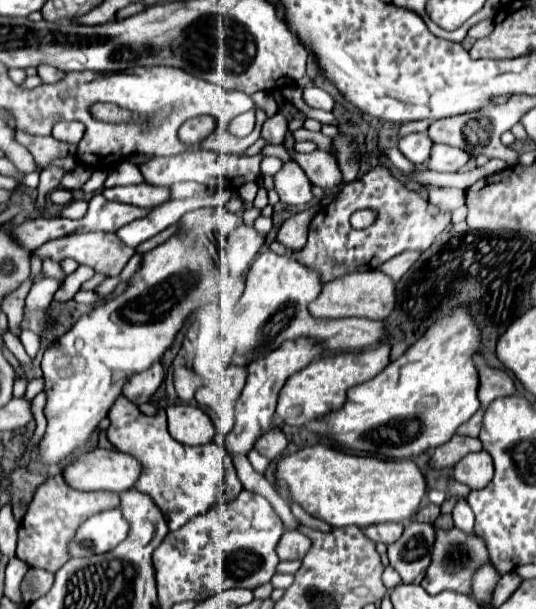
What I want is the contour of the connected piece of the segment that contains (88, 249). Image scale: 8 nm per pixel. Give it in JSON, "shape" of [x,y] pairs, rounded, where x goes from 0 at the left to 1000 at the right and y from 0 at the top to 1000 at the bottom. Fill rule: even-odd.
{"shape":[[[162,381],[162,384],[129,384],[129,388],[118,388],[110,394],[84,397],[65,417],[73,424],[91,420],[91,424],[99,424],[106,430],[114,430],[118,424],[136,424],[147,433],[170,437],[177,447],[188,447],[196,453],[218,453],[218,450],[226,450],[237,427],[252,417],[252,411],[241,407],[237,401],[229,401],[222,394],[222,388],[211,384],[211,381]]]}

